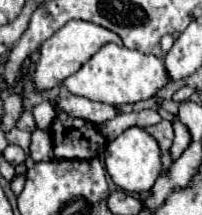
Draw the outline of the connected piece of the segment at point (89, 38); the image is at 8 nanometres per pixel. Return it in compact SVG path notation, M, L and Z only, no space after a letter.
M68 21L60 31L56 31L50 39L46 39L42 43L42 47L40 47L40 59L38 59L36 69L32 73L34 91L42 93L42 91L48 91L52 87L62 85L68 75L76 73L106 43L122 45L122 39L114 31L110 31L106 27L100 27L96 23L90 23L90 21Z

